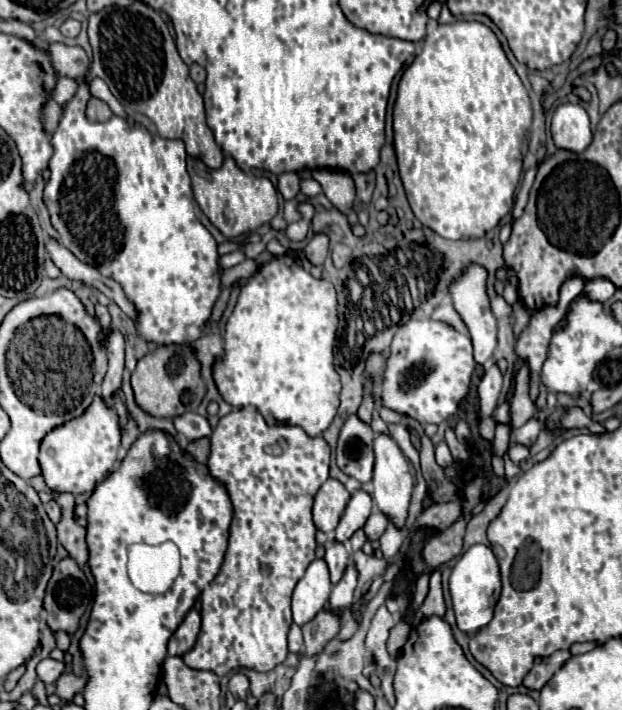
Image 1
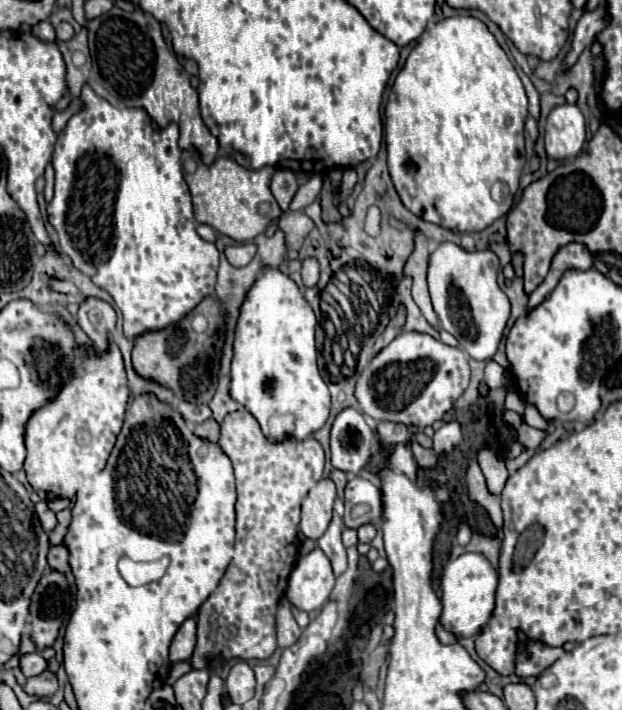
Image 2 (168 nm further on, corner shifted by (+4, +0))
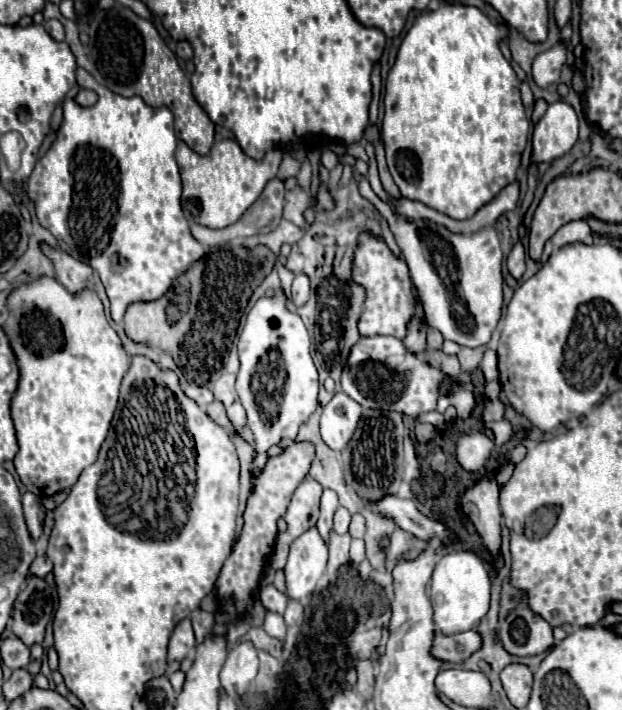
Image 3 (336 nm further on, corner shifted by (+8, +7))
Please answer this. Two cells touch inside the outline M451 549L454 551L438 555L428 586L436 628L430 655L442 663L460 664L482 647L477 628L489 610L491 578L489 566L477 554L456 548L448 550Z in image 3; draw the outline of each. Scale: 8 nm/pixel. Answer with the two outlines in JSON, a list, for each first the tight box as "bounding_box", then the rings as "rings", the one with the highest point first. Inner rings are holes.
[{"bounding_box":[428,548,491,635],"rings":[[[450,548],[448,550],[453,549],[454,551],[450,551],[450,553],[446,553],[446,555],[438,555],[437,563],[435,563],[434,571],[432,573],[432,577],[430,578],[429,586],[428,586],[428,594],[430,604],[433,610],[433,621],[435,623],[435,628],[440,630],[440,632],[444,633],[444,635],[456,635],[458,633],[464,633],[471,630],[477,630],[479,627],[479,623],[481,623],[482,618],[486,616],[488,613],[488,608],[490,605],[490,592],[491,592],[491,578],[489,574],[489,566],[484,562],[484,560],[477,556],[474,552],[470,552],[469,550],[459,550],[456,548]]]},{"bounding_box":[430,629,482,664],"rings":[[[435,629],[430,655],[442,663],[460,664],[481,647],[482,637],[478,630],[444,635],[440,630]]]}]

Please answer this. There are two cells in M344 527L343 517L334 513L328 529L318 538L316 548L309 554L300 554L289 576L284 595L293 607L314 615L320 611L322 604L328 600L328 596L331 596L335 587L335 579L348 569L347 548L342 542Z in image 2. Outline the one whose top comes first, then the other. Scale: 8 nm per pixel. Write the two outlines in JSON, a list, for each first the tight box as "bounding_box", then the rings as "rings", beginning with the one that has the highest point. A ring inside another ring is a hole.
[{"bounding_box":[316,513,348,578],"rings":[[[334,513],[328,529],[317,540],[316,547],[326,554],[332,567],[335,578],[341,576],[348,569],[347,548],[342,542],[344,530],[343,517]]]},{"bounding_box":[284,547,335,615],"rings":[[[316,547],[309,554],[300,554],[284,596],[293,607],[314,615],[331,596],[335,579],[326,554]]]}]

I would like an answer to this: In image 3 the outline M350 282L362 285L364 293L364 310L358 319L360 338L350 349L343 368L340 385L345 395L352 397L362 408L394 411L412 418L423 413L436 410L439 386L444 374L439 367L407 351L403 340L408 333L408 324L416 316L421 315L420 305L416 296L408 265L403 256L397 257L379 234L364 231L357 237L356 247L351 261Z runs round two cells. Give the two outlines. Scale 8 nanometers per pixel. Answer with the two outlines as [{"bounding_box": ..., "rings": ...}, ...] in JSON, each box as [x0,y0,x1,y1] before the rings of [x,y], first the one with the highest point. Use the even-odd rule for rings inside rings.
[{"bounding_box":[349,231,421,340],"rings":[[[364,231],[357,237],[349,280],[362,285],[364,293],[364,310],[357,325],[360,336],[392,336],[404,340],[408,333],[408,324],[421,315],[421,309],[403,256],[397,257],[390,251],[379,234]]]},{"bounding_box":[340,336,444,418],"rings":[[[360,336],[350,349],[340,385],[345,395],[362,408],[394,411],[412,418],[436,410],[439,386],[444,378],[439,367],[407,351],[403,340],[392,336]]]}]

